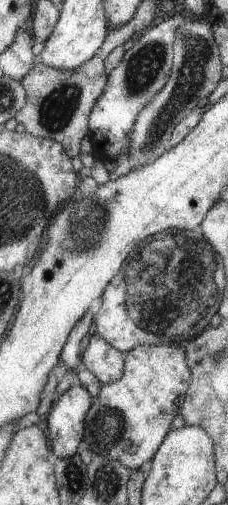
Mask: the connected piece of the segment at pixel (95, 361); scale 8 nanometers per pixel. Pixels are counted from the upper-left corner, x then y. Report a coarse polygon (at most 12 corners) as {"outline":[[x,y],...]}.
{"outline":[[93,331],[81,362],[102,385],[120,380],[125,354]]}

